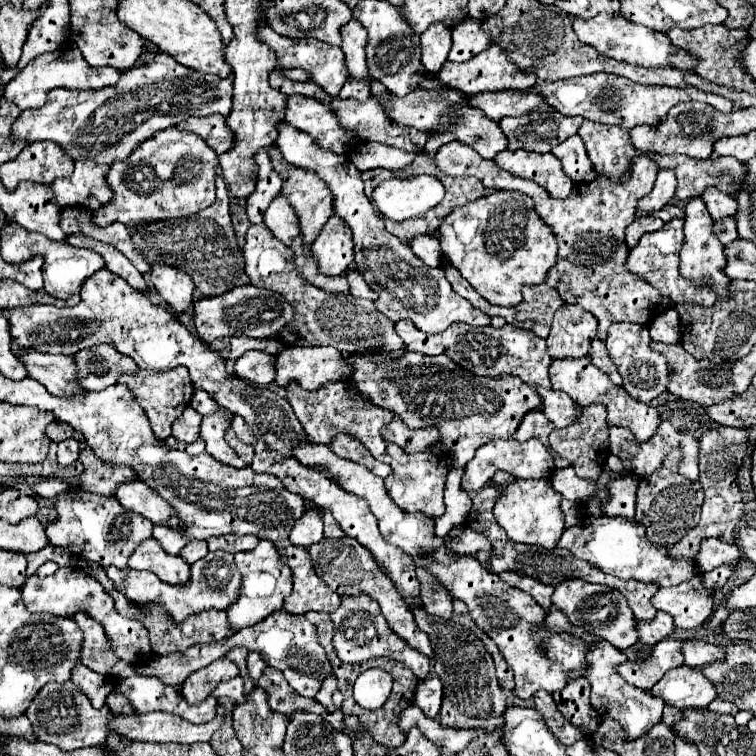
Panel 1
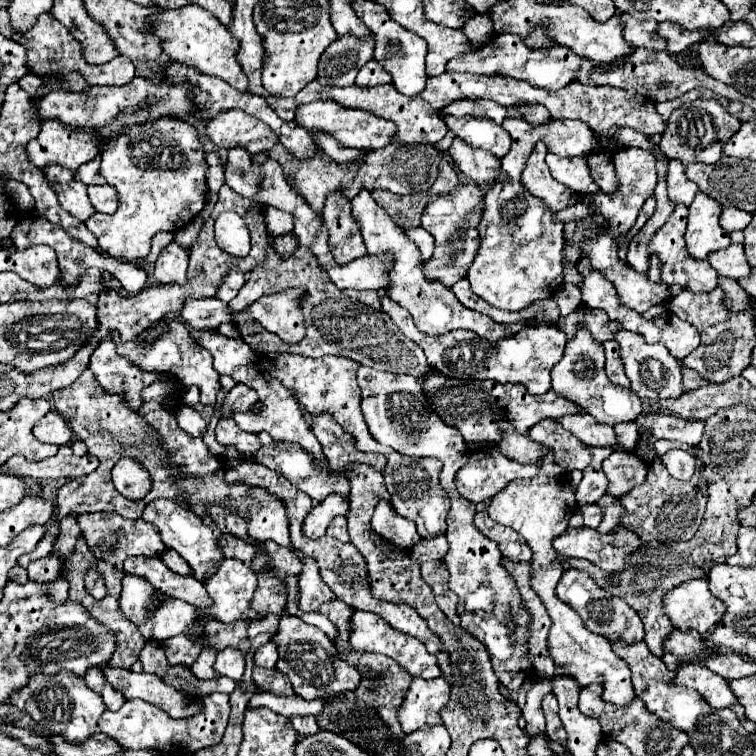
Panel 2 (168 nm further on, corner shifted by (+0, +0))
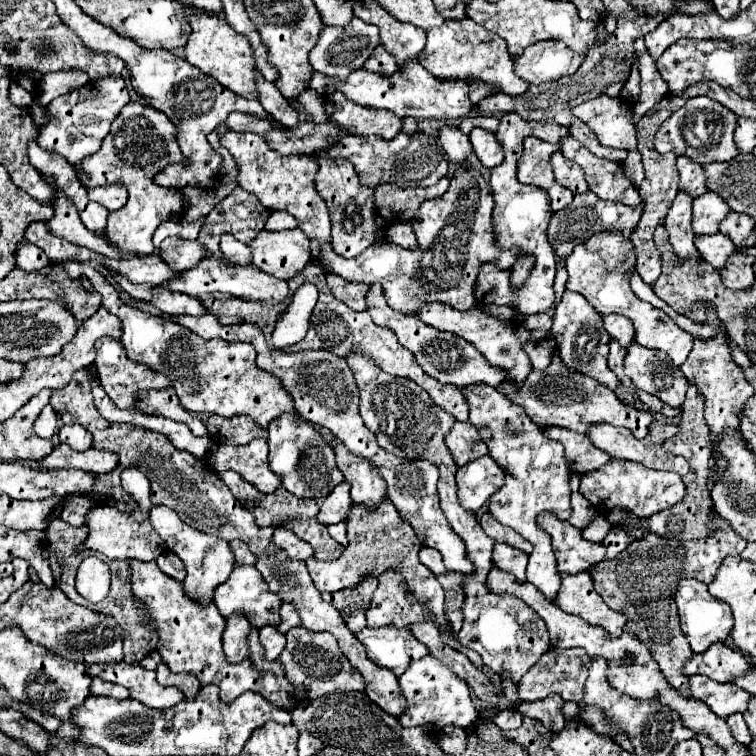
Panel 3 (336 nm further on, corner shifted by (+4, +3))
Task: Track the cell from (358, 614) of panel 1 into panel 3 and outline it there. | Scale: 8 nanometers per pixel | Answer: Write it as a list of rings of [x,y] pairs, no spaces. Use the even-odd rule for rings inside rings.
[[[363,628],[355,634],[359,642],[365,646],[367,656],[377,666],[389,668],[395,676],[401,676],[413,660],[419,660],[429,654],[429,648],[421,644],[409,628]]]

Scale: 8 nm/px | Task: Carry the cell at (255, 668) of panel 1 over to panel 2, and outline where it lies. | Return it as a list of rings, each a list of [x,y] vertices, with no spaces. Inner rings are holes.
[[[265,643],[255,651],[255,665],[257,667],[265,667],[265,669],[273,669],[277,663],[277,647],[275,643]]]

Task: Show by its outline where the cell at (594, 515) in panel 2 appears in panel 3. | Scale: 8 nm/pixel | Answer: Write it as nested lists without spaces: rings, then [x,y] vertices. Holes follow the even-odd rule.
[[[597,516],[597,518],[593,518],[591,524],[583,530],[583,538],[589,540],[589,542],[603,542],[605,536],[609,534],[609,530],[611,530],[611,524],[609,524],[605,518]]]

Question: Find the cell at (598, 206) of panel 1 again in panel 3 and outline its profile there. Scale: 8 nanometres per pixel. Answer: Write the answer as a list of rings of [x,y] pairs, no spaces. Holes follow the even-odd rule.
[[[443,124],[437,132],[437,138],[441,138],[441,146],[451,162],[461,166],[467,164],[471,154],[471,144],[469,144],[469,138],[457,126]]]

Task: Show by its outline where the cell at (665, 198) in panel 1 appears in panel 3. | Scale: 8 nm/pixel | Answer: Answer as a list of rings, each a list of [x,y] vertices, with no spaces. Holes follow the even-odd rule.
[[[679,156],[677,158],[677,168],[679,168],[679,174],[681,174],[681,182],[679,182],[679,188],[687,194],[691,194],[693,198],[701,196],[707,192],[705,188],[705,172],[703,172],[703,166],[685,158],[685,156]]]

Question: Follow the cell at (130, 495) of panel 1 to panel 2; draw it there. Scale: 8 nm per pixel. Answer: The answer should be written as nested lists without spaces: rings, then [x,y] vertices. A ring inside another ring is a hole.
[[[153,499],[143,509],[141,517],[143,517],[143,521],[147,521],[147,523],[157,527],[157,531],[161,533],[163,543],[169,549],[175,549],[191,565],[191,569],[195,571],[197,579],[203,581],[211,573],[211,567],[223,559],[223,553],[217,547],[217,537],[215,537],[211,525],[207,521],[203,521],[203,519],[197,519],[197,515],[193,511],[185,509],[177,501],[171,501],[171,499]]]

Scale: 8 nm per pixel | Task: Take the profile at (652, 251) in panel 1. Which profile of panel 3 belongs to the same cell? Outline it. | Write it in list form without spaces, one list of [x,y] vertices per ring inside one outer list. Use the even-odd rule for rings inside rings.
[[[679,192],[665,218],[665,228],[669,232],[671,246],[681,260],[699,256],[699,252],[693,244],[695,236],[693,236],[693,228],[691,228],[691,220],[693,220],[691,204],[693,204],[693,198],[685,192]]]

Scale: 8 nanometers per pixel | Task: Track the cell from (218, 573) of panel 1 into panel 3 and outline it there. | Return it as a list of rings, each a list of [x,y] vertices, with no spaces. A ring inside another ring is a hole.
[[[235,566],[235,570],[231,572],[231,576],[227,578],[227,582],[221,584],[221,586],[215,590],[215,598],[213,598],[213,600],[215,600],[219,612],[221,612],[225,618],[231,616],[233,612],[241,610],[243,614],[247,614],[247,618],[251,620],[251,624],[257,626],[257,628],[267,626],[267,624],[271,624],[271,626],[281,624],[281,622],[279,622],[279,608],[281,608],[283,602],[279,600],[279,596],[275,596],[275,594],[269,590],[267,582],[263,580],[263,576],[259,574],[259,570],[257,570],[255,566]]]

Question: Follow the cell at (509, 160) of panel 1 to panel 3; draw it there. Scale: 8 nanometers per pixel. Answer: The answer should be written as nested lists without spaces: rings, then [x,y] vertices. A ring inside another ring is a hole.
[[[527,138],[517,166],[517,180],[521,184],[533,184],[543,188],[551,196],[553,212],[563,210],[573,202],[573,192],[559,186],[553,178],[549,156],[559,150],[559,144],[549,144],[539,138]]]

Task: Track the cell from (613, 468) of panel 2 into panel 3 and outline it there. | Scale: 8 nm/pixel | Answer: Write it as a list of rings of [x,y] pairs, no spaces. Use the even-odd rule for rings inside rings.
[[[611,460],[605,466],[585,472],[579,482],[579,494],[583,494],[595,508],[621,508],[627,512],[633,512],[637,518],[647,518],[655,512],[661,512],[665,508],[671,508],[677,504],[677,500],[683,500],[685,486],[681,476],[675,472],[659,472],[649,470],[643,464],[637,462],[625,462],[625,460]]]

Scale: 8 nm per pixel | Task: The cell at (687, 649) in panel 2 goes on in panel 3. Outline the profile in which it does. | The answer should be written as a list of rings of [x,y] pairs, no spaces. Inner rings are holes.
[[[713,644],[707,652],[693,654],[693,658],[685,664],[683,674],[703,674],[715,682],[727,684],[745,676],[749,670],[753,670],[753,664],[743,656],[743,652],[725,644]]]

